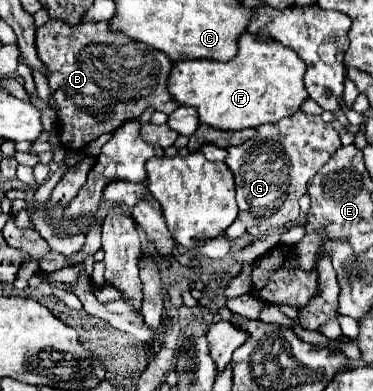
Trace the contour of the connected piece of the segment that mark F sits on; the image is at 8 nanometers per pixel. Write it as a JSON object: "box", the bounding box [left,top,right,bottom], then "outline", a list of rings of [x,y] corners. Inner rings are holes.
{"box":[171,33,309,131],"outline":[[[245,33],[239,39],[239,53],[227,63],[211,59],[175,63],[171,71],[171,95],[179,105],[195,107],[201,123],[223,131],[239,131],[263,123],[277,123],[299,111],[309,97],[303,85],[305,69],[305,61],[293,49]]]}

